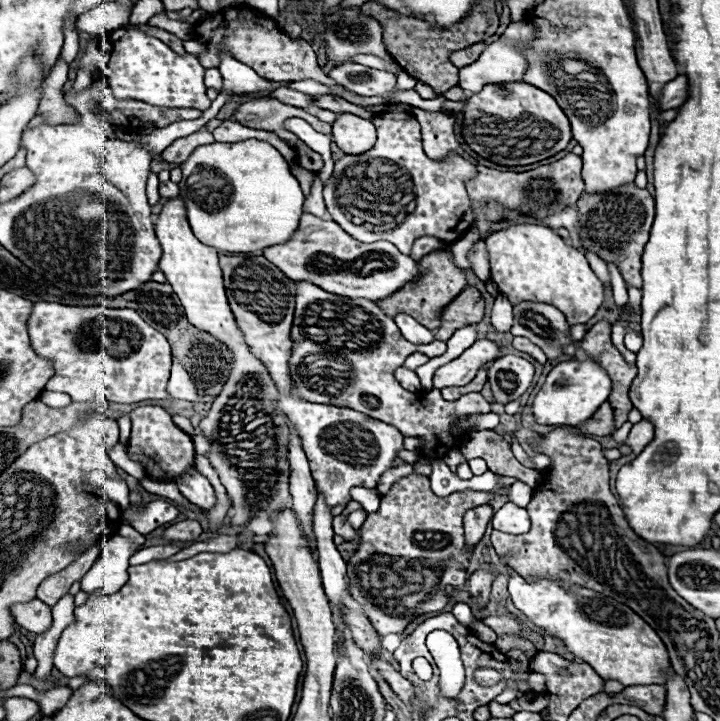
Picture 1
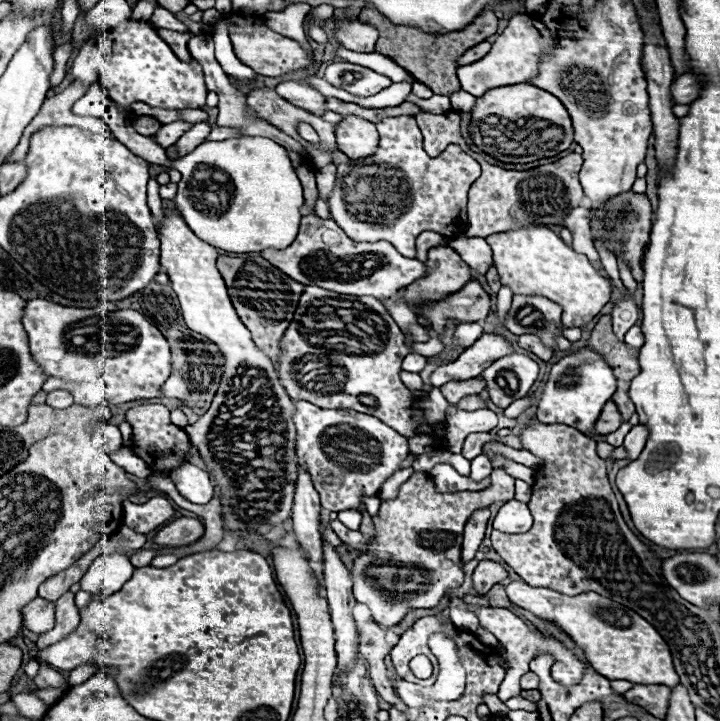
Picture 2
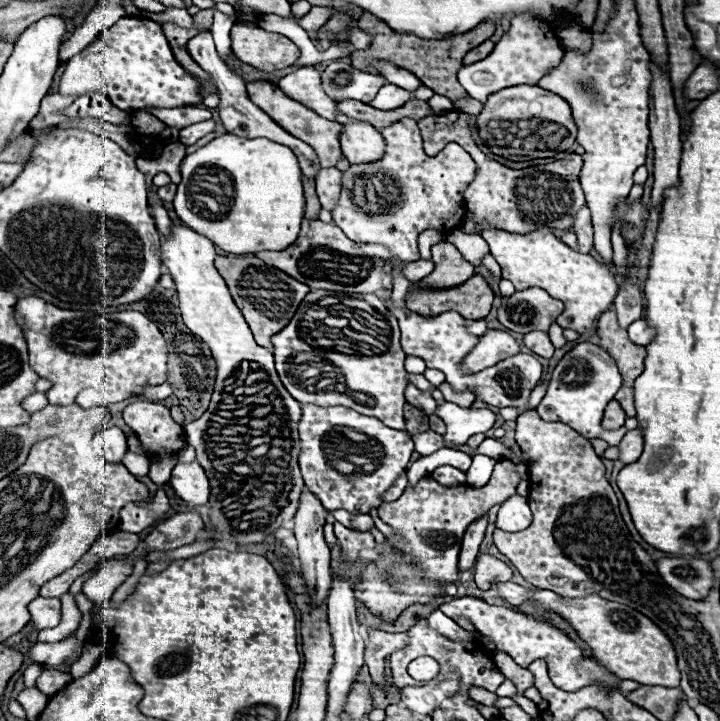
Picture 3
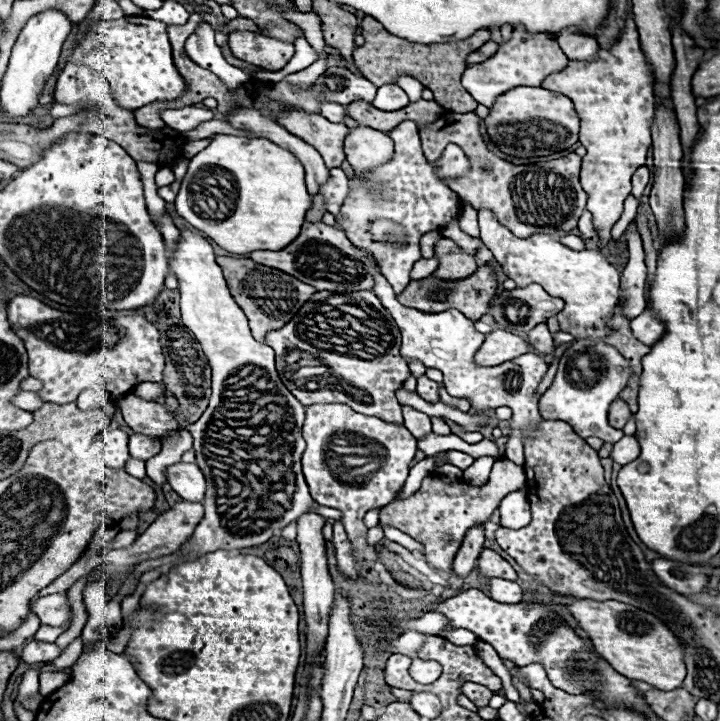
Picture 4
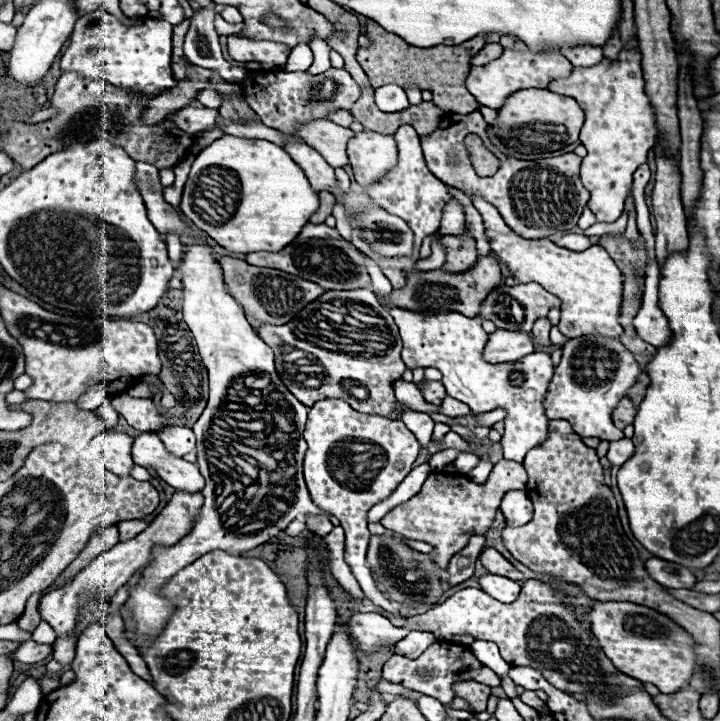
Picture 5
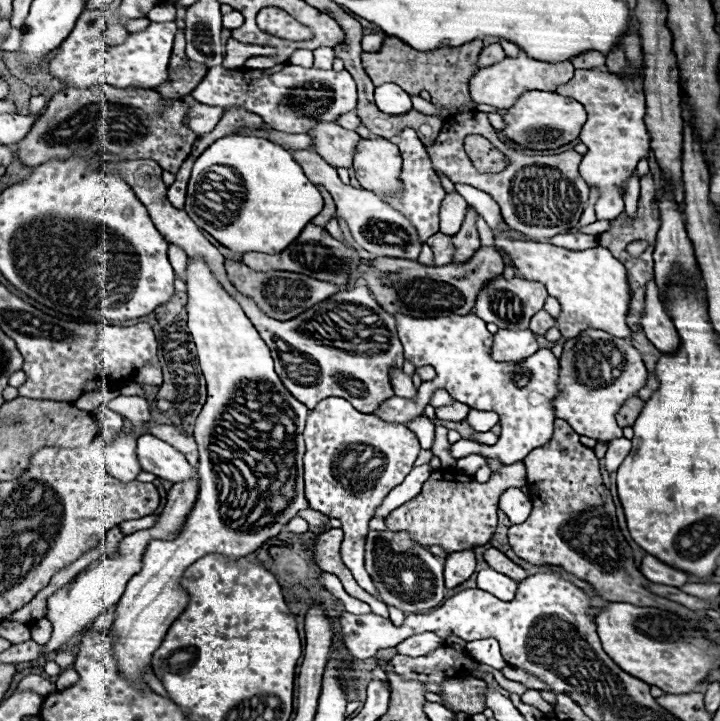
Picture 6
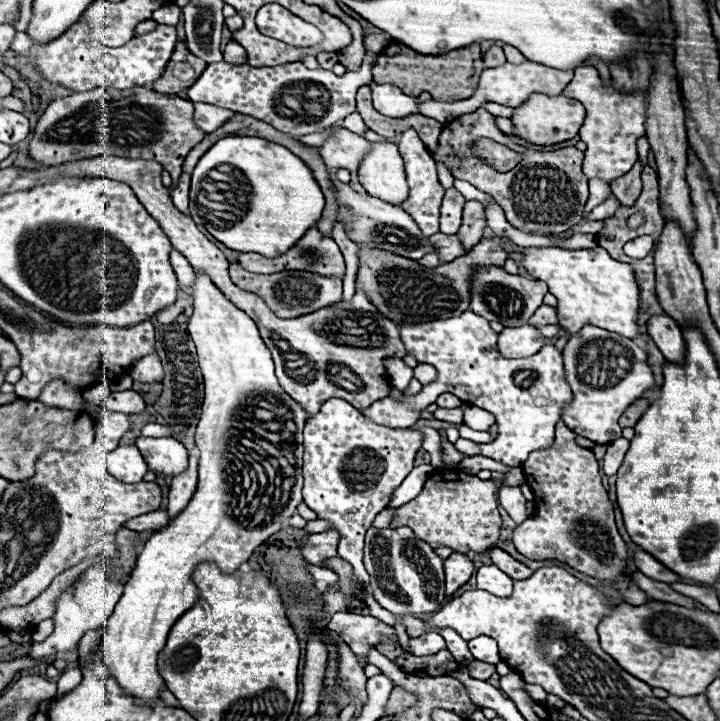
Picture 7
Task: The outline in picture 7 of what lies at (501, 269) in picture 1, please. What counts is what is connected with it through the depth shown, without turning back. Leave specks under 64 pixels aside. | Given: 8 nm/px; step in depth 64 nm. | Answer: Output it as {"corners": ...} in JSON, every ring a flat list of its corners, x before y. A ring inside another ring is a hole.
{"corners":[[454,180,454,188,460,190,466,200,480,200,480,202,484,204,484,208,486,208,486,206,490,204,490,200,492,200,488,194,476,190,472,184,468,184,468,182,464,182,464,180],[530,246,520,248,520,254,520,264,526,268,526,272,536,280,544,280,550,294,558,298,558,324,566,334,576,334,584,324,592,324,620,336,638,336,638,284,630,264,614,260,600,246,590,250]]}

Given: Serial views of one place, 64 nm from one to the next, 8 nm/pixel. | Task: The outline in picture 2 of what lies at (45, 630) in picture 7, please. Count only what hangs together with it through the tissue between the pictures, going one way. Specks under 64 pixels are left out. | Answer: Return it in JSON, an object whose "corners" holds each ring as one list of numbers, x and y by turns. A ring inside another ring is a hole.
{"corners":[[66,592,56,600,56,626,40,634,40,638,36,640,36,648,44,650,60,642,60,638,66,636,66,632,72,632,78,624,80,624,80,616,78,616,78,608,74,606,74,594]]}

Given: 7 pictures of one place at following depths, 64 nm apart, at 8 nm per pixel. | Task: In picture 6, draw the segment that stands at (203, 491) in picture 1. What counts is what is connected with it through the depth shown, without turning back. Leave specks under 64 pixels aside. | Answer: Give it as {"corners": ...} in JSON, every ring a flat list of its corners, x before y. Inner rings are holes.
{"corners":[[144,434,138,438,136,450,138,450,136,452,138,464,142,470,152,472,158,478,164,478,172,484,178,484,184,480,196,480,200,484,198,472,188,464,184,454,180,454,160,438,152,434]]}

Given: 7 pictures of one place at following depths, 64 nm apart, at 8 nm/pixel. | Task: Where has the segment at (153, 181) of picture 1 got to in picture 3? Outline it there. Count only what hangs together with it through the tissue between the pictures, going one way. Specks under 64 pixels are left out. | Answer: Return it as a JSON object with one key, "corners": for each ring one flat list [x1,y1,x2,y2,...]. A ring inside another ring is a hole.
{"corners":[[152,186,148,202,150,202,150,208,152,208,152,216,154,216,154,220,156,220,156,228,158,228,164,236,168,236,168,232,170,232,170,218,168,218,166,208,162,206,162,200,156,198,156,186]]}

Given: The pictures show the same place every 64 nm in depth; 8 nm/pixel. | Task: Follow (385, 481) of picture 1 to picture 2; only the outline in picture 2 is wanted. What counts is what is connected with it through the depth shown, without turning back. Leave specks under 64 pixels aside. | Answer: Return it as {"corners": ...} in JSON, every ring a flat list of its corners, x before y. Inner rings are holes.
{"corners":[[400,468,400,470,396,470,396,472,382,484,378,496,380,496,382,500,394,498,396,492,398,492,398,488,400,488,408,478,410,478,410,468]]}

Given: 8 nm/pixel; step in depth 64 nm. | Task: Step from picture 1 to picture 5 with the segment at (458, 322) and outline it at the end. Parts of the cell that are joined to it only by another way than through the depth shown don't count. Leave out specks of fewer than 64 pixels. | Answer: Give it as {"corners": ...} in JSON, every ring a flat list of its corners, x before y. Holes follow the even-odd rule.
{"corners":[[494,254,484,256,478,260,478,264,464,272,464,274,446,274,444,270,430,270,430,272,416,272,412,270,408,274,406,286,400,290,394,290,388,300,398,306,398,308,406,308,406,310,414,310,420,314,446,314,446,312,460,312,464,316,478,316,480,314,480,304,484,302,484,296,488,296,488,292,492,292,492,288,496,288,496,284,502,282,502,274,500,274,500,264,496,260]]}

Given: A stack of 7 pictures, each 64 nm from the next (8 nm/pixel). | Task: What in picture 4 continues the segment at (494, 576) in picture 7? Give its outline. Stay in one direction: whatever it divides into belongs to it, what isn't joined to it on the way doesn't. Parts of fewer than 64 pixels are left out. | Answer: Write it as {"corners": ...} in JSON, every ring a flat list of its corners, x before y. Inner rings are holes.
{"corners":[[492,580,488,582,492,598,504,604,518,604,522,600,522,588,516,582,508,582,508,580]]}

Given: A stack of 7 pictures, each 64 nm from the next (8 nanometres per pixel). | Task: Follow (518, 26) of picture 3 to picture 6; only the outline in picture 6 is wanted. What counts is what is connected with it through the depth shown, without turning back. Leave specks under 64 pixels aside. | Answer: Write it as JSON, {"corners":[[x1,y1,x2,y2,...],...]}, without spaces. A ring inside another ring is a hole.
{"corners":[[520,50,520,54,516,58,506,56,504,60,496,62,492,66,484,66,484,68,476,70,476,74,470,80,472,104,474,106,488,104,494,108,510,108,522,92,528,92,528,90,554,92,560,84,566,84,572,76,574,76,574,66,570,62,548,64,548,62,540,62,540,60,530,60,530,56,526,56,526,52]]}

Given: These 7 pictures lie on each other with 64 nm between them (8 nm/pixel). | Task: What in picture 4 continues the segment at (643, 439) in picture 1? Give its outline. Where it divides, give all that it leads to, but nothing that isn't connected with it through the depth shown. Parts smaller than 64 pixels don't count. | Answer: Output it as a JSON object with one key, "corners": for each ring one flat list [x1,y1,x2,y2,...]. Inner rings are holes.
{"corners":[[624,436,618,444,614,444,612,450,612,460,618,464,628,464,632,460,636,460,636,456,640,454,640,444,636,440,636,436]]}

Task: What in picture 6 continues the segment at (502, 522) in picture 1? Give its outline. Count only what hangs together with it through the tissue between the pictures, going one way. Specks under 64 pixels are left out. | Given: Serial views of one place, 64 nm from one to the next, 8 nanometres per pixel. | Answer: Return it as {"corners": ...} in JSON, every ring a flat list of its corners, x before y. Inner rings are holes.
{"corners":[[508,488,500,496,500,510,510,518,512,524,522,524,528,520,532,504,530,498,520,488]]}

